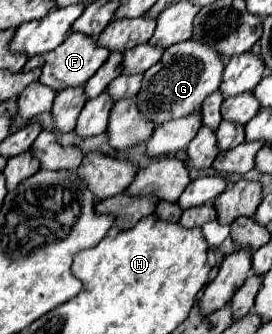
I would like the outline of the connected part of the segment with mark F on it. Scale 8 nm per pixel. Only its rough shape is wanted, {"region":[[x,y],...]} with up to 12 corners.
{"region":[[70,33],[62,45],[30,59],[38,81],[54,91],[84,85],[108,51]]}

